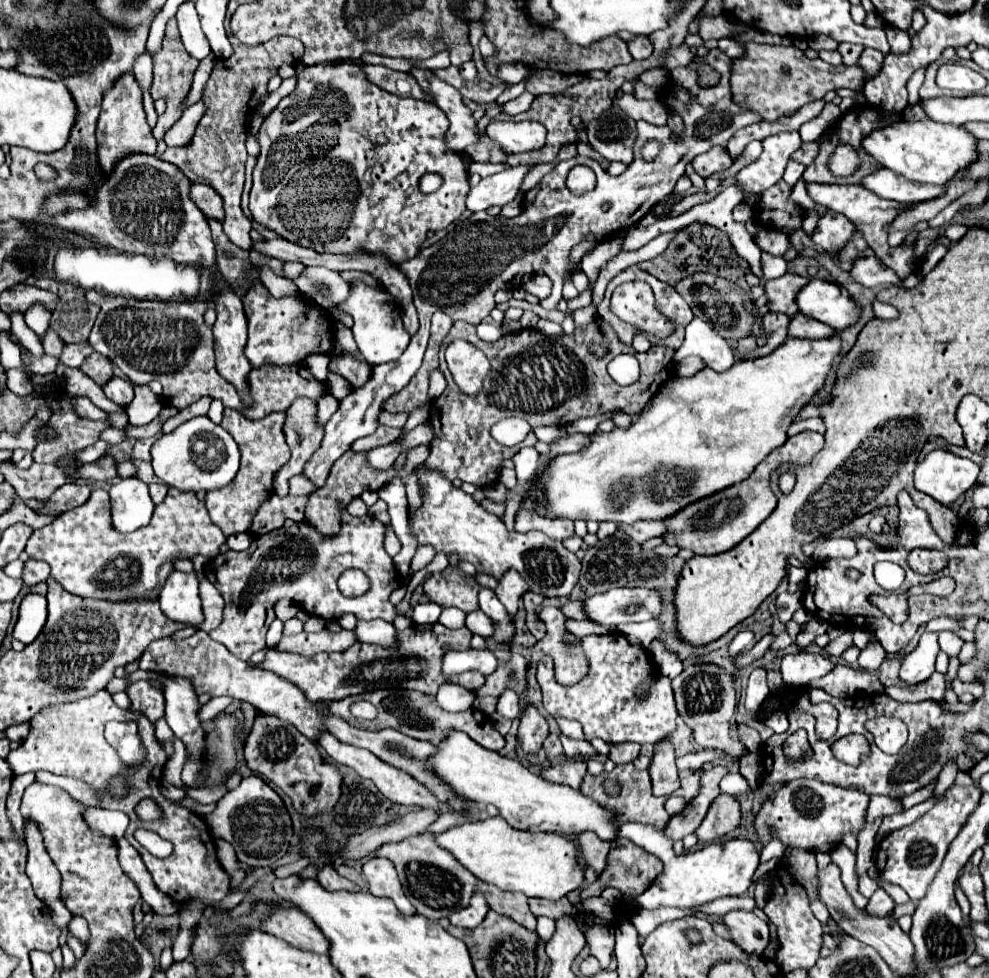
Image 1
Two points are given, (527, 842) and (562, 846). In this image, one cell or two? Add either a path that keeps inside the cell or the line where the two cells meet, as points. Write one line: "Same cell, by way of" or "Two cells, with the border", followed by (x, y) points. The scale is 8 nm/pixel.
Same cell, by way of (543, 856)

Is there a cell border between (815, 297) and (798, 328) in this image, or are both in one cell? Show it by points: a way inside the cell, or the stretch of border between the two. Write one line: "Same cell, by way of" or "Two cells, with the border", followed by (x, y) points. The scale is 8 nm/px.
Two cells, with the border (800, 312), (807, 317), (812, 317), (825, 325), (829, 325), (837, 333)

